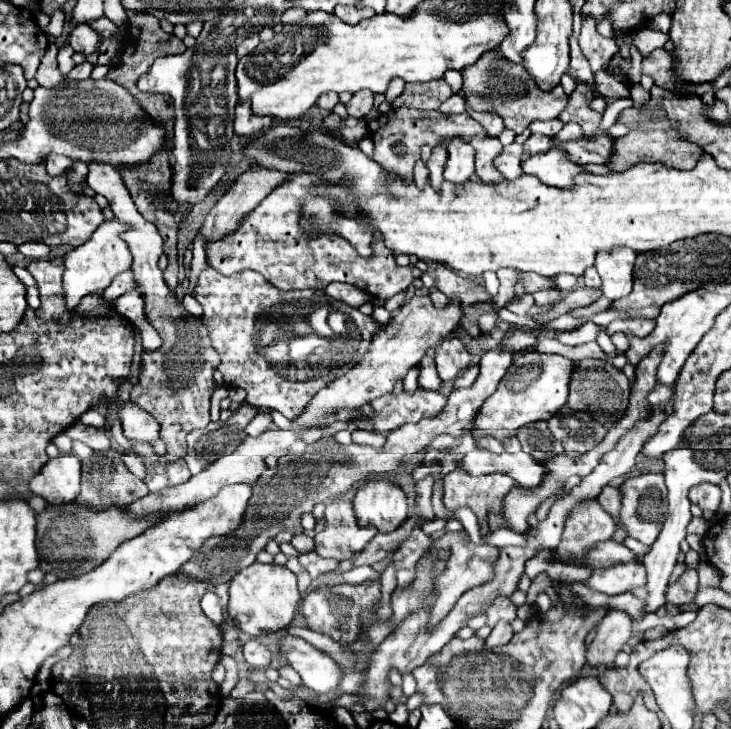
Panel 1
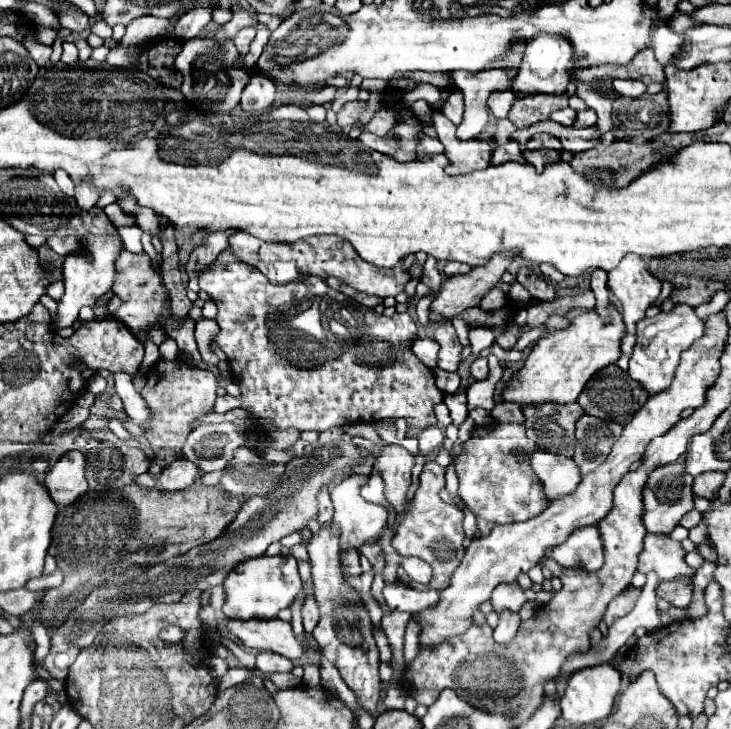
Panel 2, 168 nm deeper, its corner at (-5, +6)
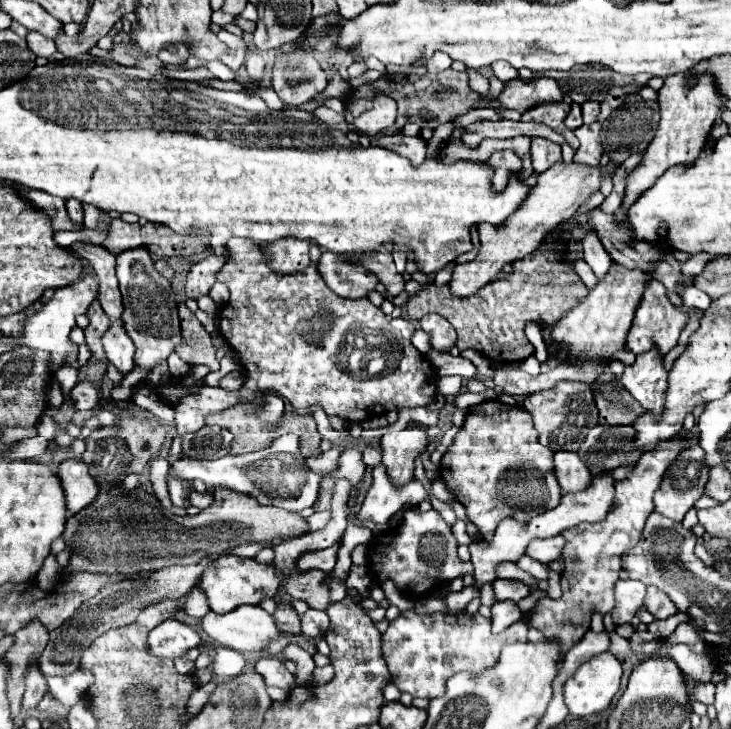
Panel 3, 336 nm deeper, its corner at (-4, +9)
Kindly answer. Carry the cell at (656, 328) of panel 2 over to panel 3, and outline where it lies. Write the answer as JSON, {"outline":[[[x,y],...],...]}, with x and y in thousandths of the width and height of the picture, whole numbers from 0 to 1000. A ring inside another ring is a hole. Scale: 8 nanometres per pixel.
{"outline":[[[884,483],[870,488],[870,497],[854,508],[848,521],[886,568],[892,568],[897,576],[906,571],[914,513],[900,483]]]}

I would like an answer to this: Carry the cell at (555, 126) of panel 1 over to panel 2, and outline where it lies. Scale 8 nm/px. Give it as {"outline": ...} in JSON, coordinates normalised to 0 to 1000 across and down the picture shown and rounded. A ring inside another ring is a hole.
{"outline":[[[776,147],[776,150],[765,150],[765,152],[756,152],[754,158],[751,158],[751,163],[754,166],[762,166],[762,169],[767,169],[767,171],[781,171],[784,166],[787,166],[787,152],[781,150],[781,147]]]}

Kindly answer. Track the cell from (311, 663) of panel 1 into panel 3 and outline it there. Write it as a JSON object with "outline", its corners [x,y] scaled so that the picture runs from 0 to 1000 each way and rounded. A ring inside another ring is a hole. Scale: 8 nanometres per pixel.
{"outline":[[[331,831],[312,842],[287,837],[274,859],[293,883],[326,894],[358,894],[367,878],[375,878],[383,867],[375,848],[356,831]]]}

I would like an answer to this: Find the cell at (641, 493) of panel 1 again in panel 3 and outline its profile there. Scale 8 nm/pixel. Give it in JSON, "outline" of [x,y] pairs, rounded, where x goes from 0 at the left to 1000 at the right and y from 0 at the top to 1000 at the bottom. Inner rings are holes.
{"outline":[[[952,609],[930,623],[936,628],[936,642],[930,636],[922,636],[908,658],[900,675],[895,678],[897,702],[933,716],[936,705],[952,691],[952,686],[963,678],[963,667],[969,658],[971,639],[963,631],[963,617]]]}

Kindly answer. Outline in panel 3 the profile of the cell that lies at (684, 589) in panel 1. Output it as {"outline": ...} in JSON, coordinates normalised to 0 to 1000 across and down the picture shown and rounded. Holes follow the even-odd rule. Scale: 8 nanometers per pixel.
{"outline":[[[895,804],[886,807],[881,831],[900,850],[911,850],[911,848],[917,848],[917,845],[922,845],[927,840],[925,831],[922,831],[922,826],[908,812],[900,812],[900,807],[895,807]]]}

